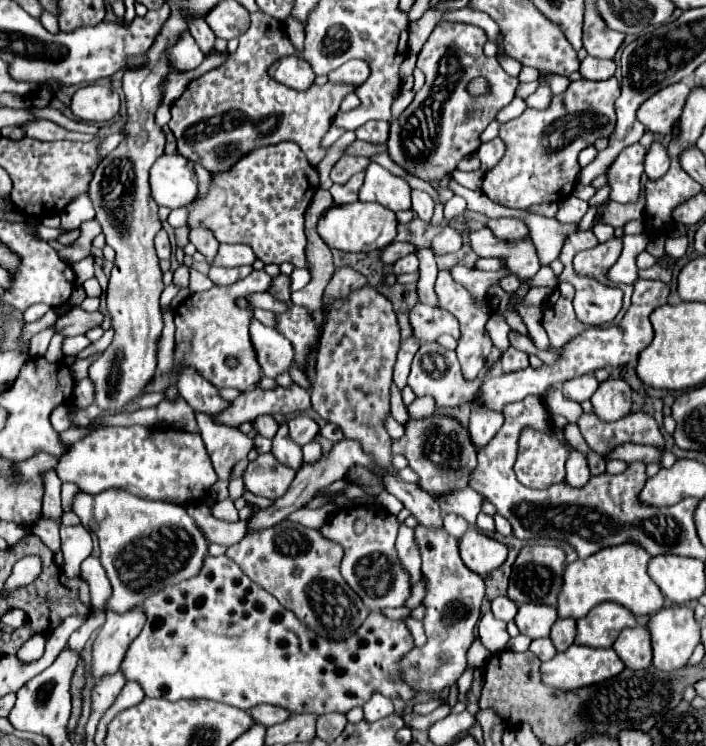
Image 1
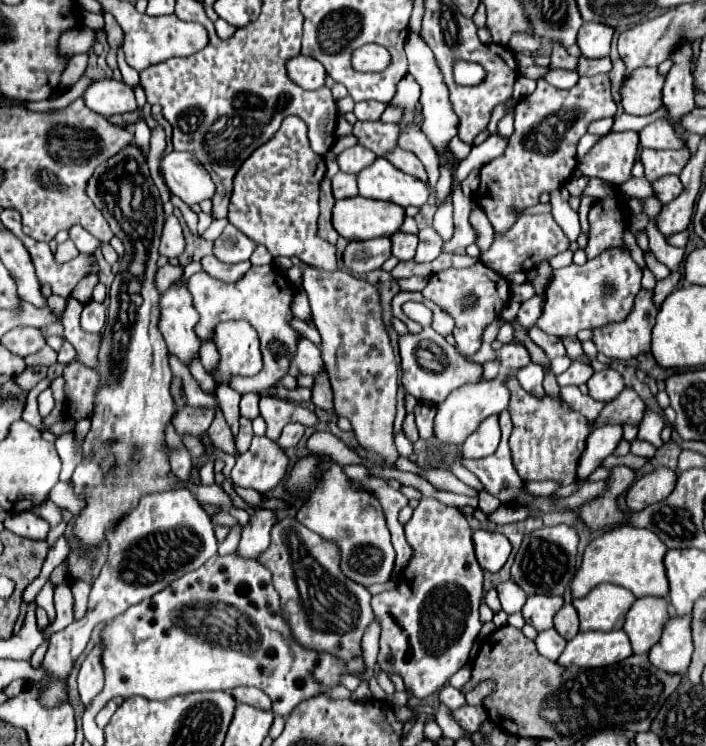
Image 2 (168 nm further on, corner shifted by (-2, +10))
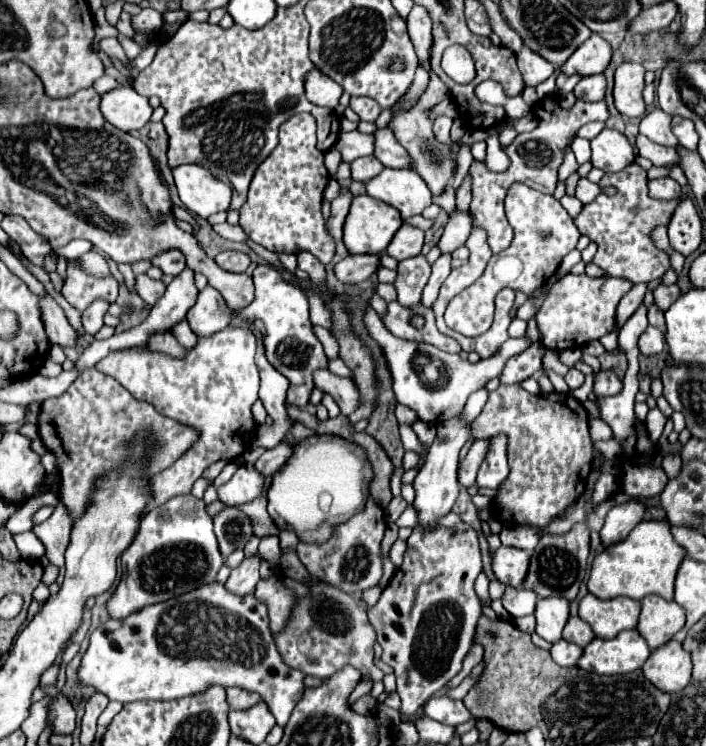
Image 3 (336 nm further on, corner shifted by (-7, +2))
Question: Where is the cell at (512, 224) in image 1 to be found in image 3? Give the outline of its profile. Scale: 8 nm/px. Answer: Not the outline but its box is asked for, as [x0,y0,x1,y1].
[445,183,581,337]

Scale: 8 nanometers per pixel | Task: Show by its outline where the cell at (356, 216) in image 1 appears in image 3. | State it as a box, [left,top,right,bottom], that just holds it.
[343,195,403,255]

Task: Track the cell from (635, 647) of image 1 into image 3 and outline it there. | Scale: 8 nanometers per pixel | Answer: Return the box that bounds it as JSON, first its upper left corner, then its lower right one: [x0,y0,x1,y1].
[637,595,685,649]

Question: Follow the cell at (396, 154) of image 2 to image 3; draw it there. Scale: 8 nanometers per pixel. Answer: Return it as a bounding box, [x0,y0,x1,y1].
[375,129,409,169]

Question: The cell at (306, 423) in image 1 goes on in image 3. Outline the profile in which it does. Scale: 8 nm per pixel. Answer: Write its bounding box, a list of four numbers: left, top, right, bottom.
[255,441,291,477]

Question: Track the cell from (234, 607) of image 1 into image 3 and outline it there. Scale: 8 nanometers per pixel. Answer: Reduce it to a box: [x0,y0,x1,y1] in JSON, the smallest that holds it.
[77,583,305,727]

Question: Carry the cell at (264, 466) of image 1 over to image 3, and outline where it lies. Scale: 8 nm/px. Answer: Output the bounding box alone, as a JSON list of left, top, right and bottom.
[217,465,265,507]

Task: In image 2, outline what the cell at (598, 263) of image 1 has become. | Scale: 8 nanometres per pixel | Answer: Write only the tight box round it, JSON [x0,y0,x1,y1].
[538,249,642,337]

